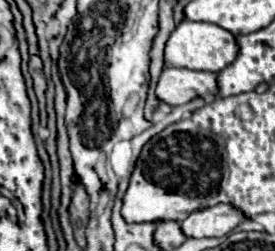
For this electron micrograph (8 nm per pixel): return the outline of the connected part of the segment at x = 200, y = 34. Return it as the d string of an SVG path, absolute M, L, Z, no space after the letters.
M182 21L170 33L164 45L164 67L184 67L194 71L208 71L218 73L228 63L236 59L236 39L228 31L220 31L220 27L212 23L198 23L198 21Z

